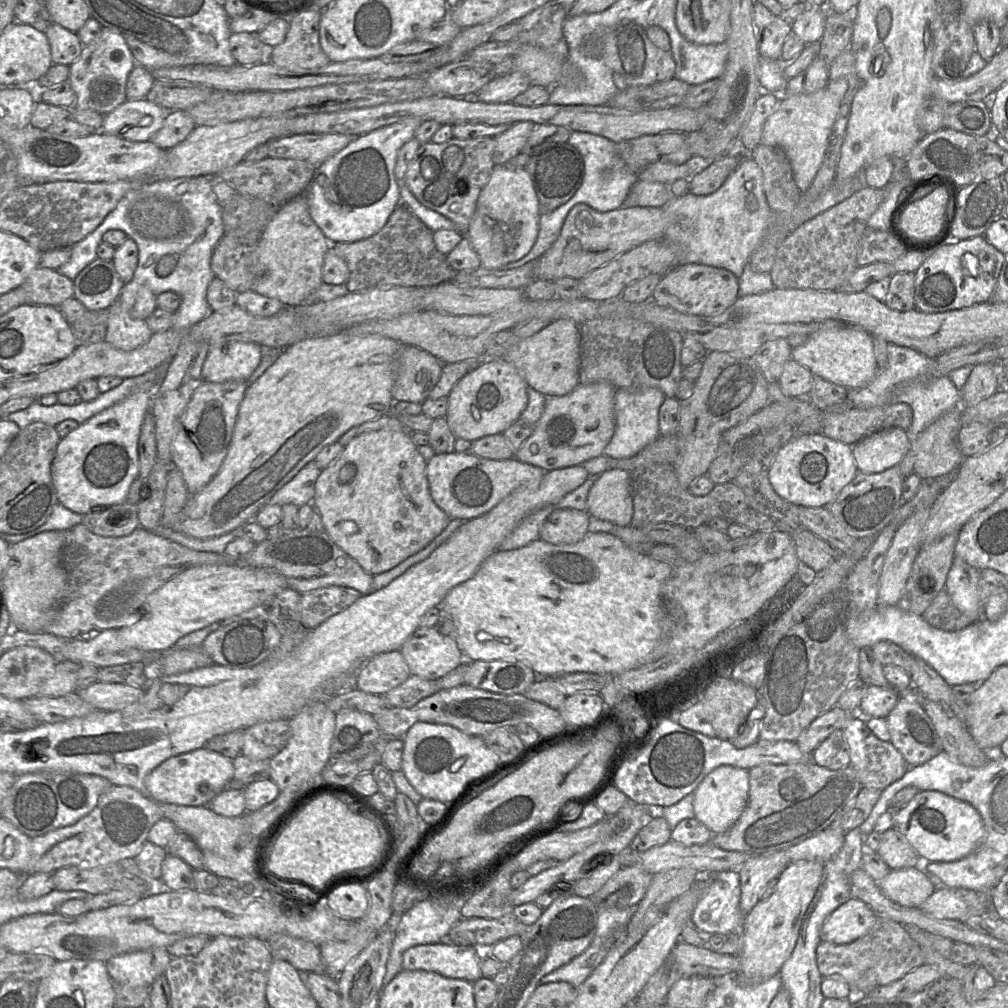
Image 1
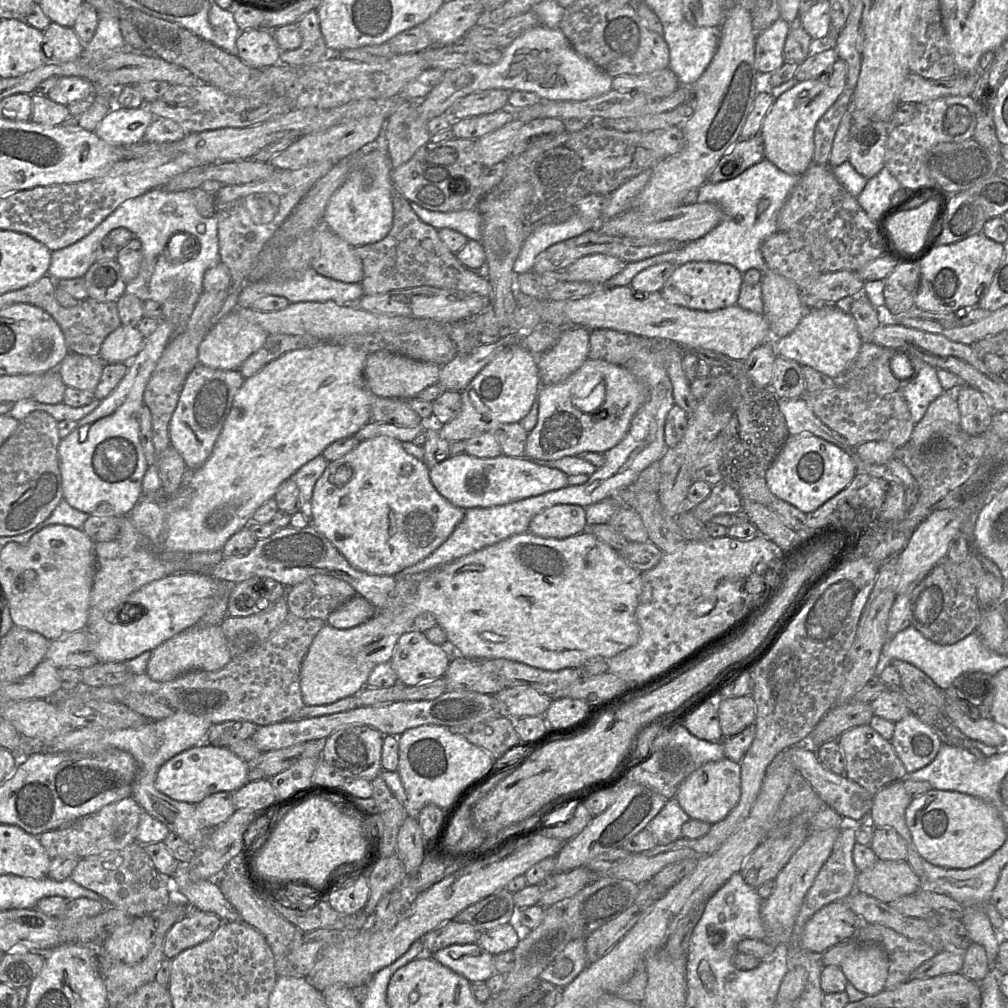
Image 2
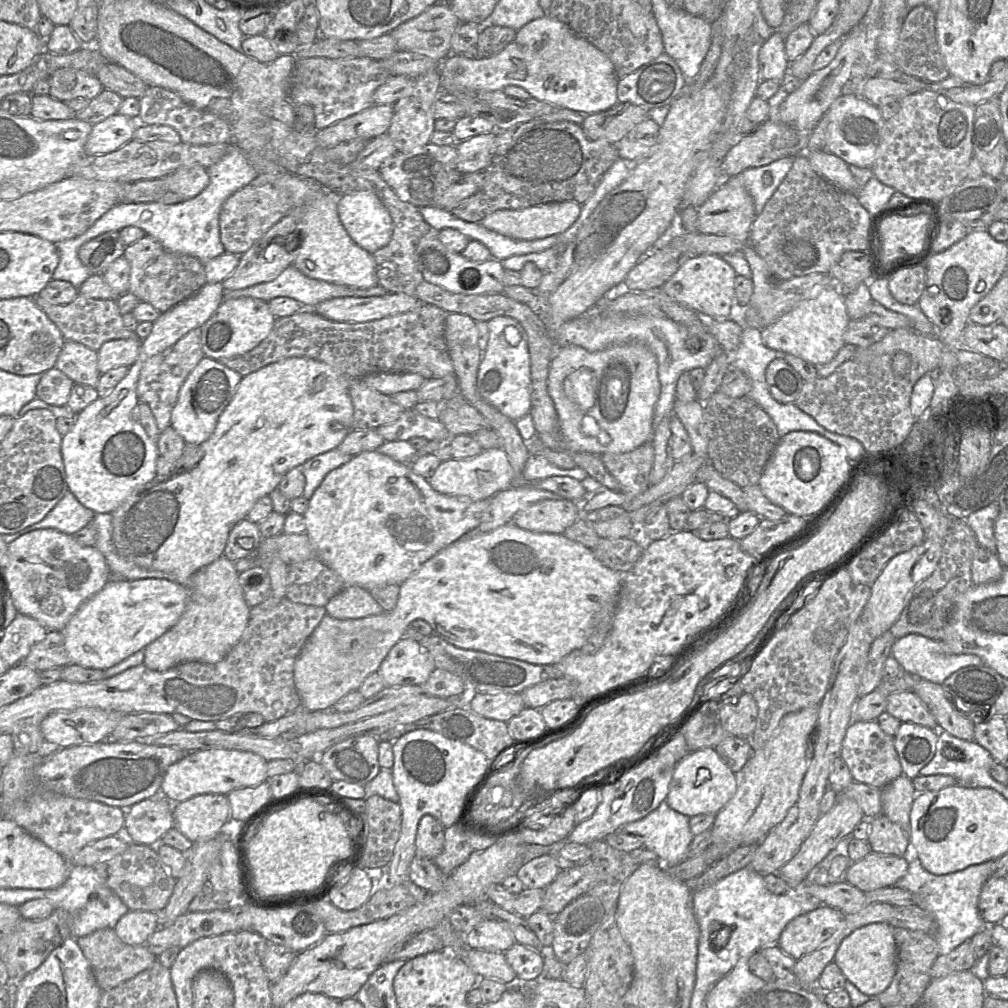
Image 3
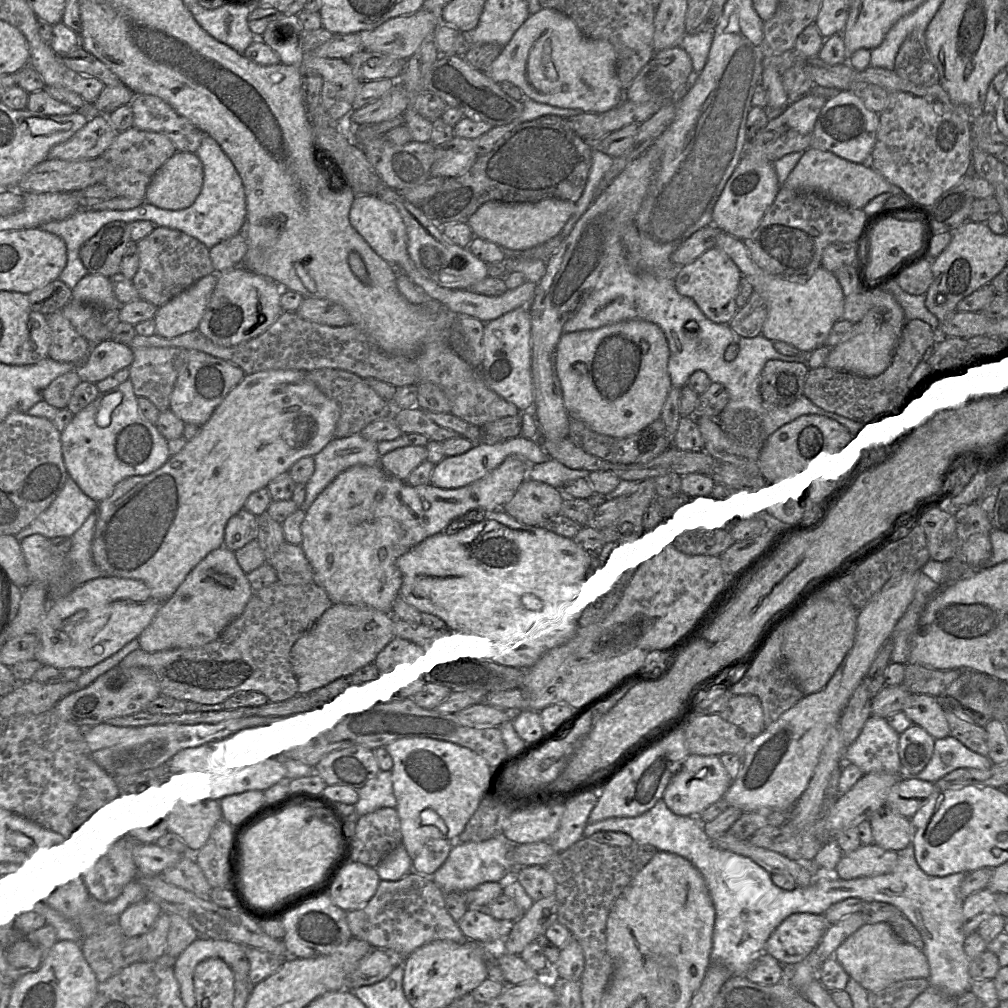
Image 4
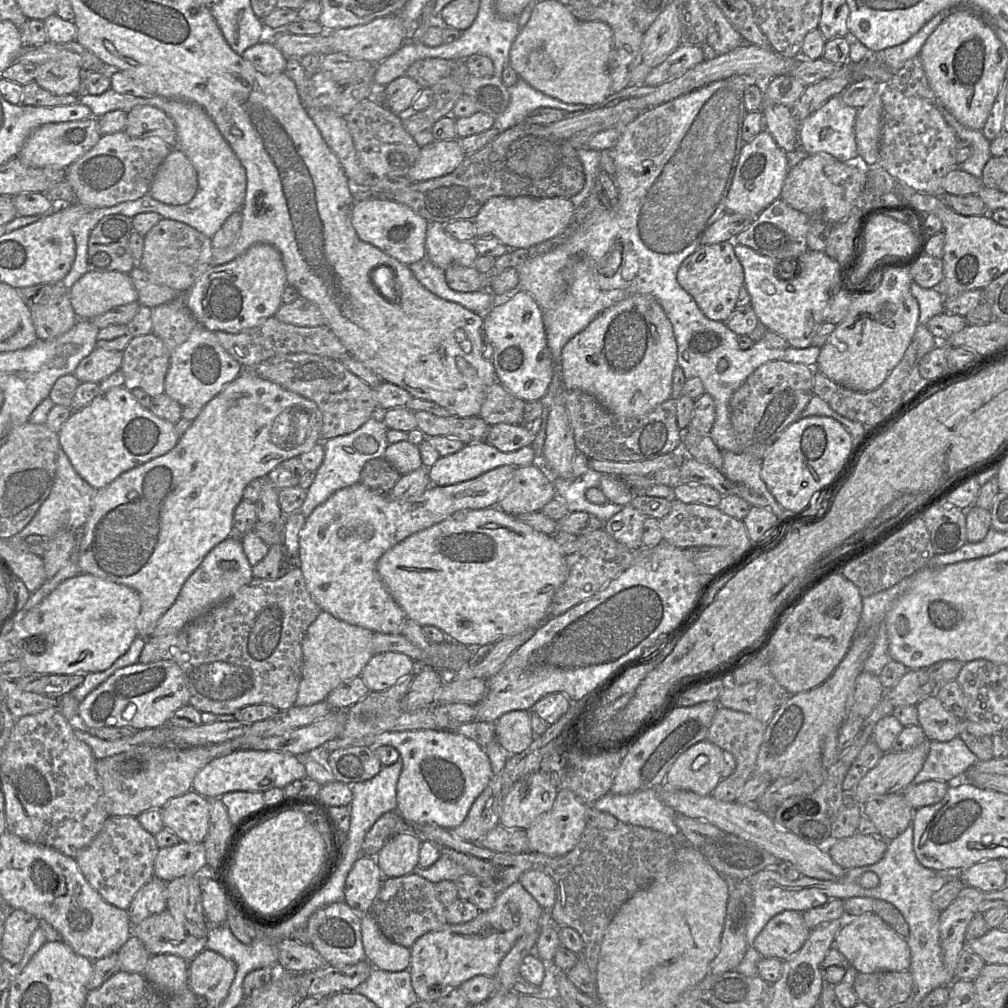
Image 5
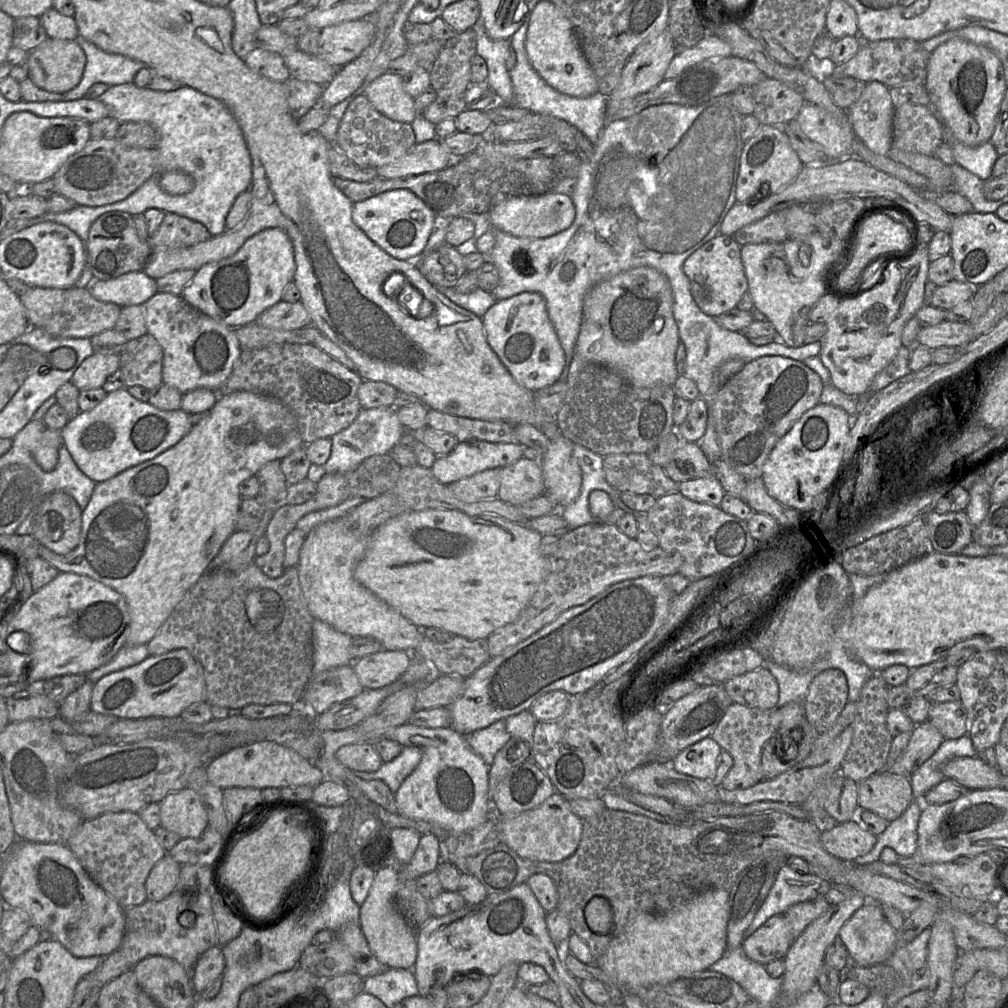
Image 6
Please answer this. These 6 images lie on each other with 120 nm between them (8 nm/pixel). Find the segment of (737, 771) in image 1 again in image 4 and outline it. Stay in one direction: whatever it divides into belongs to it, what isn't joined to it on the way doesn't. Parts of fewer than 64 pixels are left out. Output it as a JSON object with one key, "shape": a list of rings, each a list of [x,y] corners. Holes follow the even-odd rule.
{"shape":[[[689,754],[669,781],[663,800],[676,815],[698,817],[711,804],[724,797],[732,782],[719,756]]]}

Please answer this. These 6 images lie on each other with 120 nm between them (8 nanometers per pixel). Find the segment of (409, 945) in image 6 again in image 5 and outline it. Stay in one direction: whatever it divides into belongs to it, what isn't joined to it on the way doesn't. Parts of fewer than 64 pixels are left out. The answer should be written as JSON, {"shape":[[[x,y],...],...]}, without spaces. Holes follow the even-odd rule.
{"shape":[[[369,912],[360,915],[366,960],[373,968],[389,972],[407,970],[411,962],[410,948],[396,944],[385,937]]]}

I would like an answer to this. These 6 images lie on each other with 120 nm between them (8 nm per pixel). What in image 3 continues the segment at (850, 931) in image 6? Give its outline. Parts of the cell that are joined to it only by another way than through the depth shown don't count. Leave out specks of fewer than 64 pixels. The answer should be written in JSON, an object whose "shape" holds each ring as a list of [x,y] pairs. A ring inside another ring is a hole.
{"shape":[[[871,923],[853,931],[840,944],[834,962],[862,993],[875,997],[891,984],[898,965],[897,944],[888,923]]]}

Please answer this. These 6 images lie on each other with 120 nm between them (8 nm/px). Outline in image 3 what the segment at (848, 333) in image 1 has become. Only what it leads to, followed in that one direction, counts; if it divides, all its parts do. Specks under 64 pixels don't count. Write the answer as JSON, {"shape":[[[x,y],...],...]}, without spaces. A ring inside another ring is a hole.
{"shape":[[[835,284],[825,288],[817,296],[799,302],[763,329],[763,342],[774,351],[791,354],[818,366],[830,362],[845,345],[844,334],[850,321],[844,297]]]}

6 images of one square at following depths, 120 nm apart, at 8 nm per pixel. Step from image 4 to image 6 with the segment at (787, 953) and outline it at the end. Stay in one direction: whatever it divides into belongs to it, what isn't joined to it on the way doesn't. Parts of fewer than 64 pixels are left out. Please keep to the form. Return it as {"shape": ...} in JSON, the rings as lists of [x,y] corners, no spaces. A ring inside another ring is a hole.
{"shape":[[[774,915],[744,939],[741,947],[749,959],[766,965],[784,959],[794,941],[784,915]]]}

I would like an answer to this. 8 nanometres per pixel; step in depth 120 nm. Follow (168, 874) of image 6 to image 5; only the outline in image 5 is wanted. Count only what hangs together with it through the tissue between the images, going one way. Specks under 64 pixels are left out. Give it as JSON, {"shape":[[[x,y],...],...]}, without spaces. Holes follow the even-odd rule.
{"shape":[[[153,877],[137,892],[127,910],[131,925],[166,910],[166,885]]]}

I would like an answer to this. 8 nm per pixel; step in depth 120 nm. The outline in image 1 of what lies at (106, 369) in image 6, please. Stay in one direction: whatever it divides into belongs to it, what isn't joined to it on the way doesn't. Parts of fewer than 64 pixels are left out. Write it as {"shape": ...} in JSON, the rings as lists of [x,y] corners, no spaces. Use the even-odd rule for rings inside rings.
{"shape":[[[115,301],[109,308],[105,341],[114,347],[130,351],[144,345],[152,336],[146,320],[134,319]]]}

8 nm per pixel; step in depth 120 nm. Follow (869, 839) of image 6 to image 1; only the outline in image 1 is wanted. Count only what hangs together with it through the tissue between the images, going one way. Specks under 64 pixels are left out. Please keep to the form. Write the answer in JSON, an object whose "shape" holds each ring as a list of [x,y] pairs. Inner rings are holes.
{"shape":[[[916,867],[890,870],[877,885],[890,900],[911,908],[919,908],[936,890],[928,874]]]}

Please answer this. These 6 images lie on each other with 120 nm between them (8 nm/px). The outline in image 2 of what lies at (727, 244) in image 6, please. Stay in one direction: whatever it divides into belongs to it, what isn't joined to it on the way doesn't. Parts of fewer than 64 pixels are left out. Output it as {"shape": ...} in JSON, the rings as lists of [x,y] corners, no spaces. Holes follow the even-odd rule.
{"shape":[[[693,261],[674,270],[658,292],[668,303],[697,311],[717,311],[737,304],[742,285],[742,273],[734,266],[719,262]]]}

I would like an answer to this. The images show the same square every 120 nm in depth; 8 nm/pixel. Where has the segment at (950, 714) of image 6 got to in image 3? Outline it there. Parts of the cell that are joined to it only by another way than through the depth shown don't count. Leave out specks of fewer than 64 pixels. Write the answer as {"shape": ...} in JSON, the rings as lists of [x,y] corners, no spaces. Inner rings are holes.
{"shape":[[[912,691],[887,695],[886,712],[902,722],[912,722],[928,728],[938,729],[935,716],[921,698]]]}

